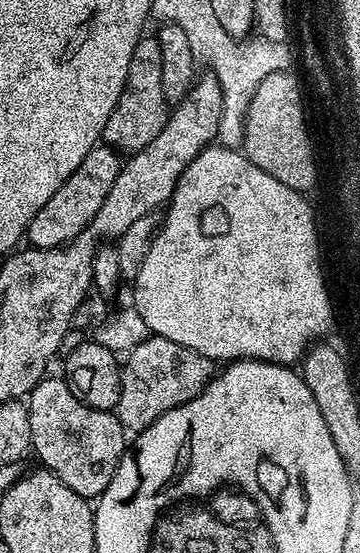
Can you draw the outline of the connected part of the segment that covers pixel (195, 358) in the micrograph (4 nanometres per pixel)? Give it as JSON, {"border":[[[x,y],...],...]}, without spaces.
{"border":[[[151,334],[148,335],[145,342],[141,342],[141,346],[132,348],[130,352],[126,353],[121,371],[123,381],[121,382],[121,398],[119,399],[117,415],[128,433],[138,434],[144,432],[153,421],[161,418],[169,410],[197,398],[197,394],[201,394],[205,390],[208,382],[215,379],[217,364],[209,357],[197,354],[197,350],[189,350],[177,342],[169,342],[169,338],[161,338]]]}

